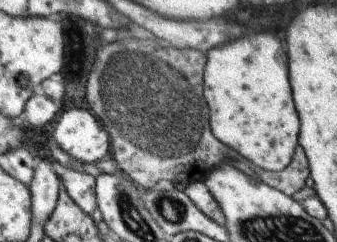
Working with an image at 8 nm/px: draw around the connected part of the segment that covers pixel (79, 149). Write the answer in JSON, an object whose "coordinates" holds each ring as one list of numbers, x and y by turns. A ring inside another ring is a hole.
{"coordinates":[[68,109,56,121,52,138,58,147,82,163,96,163,110,149,107,130,86,109]]}

